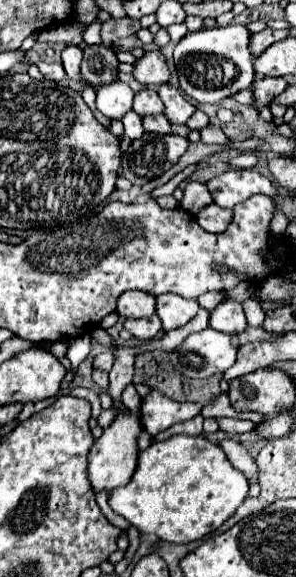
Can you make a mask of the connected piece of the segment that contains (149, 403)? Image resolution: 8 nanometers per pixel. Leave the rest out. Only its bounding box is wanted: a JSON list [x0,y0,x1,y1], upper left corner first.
[142,391,200,435]

